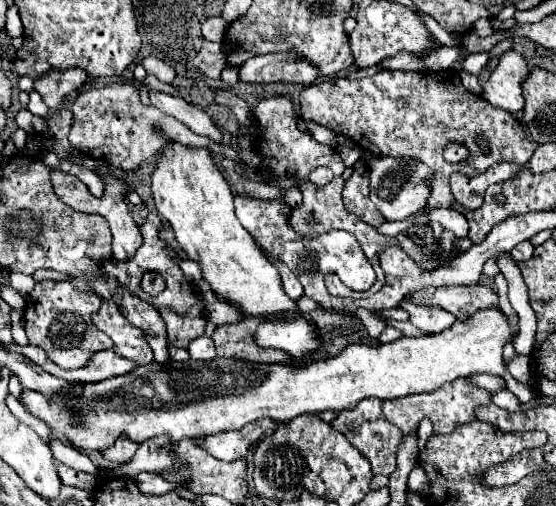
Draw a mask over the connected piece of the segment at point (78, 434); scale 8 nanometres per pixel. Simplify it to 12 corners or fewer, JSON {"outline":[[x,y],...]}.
{"outline":[[491,307],[303,371],[141,365],[27,413],[85,453],[351,409],[473,373],[512,378]]}

